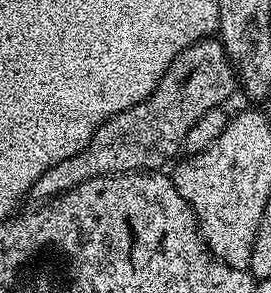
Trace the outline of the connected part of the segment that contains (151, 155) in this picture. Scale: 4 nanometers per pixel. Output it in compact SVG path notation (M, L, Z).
M221 40L197 41L176 55L152 95L136 103L136 107L128 107L128 111L120 111L120 115L108 118L94 132L84 151L44 171L44 175L40 175L40 179L36 179L30 188L29 200L45 203L51 197L58 197L72 187L97 177L161 170L165 161L173 162L183 152L184 135L188 135L196 119L208 111L225 106L225 101L233 93L236 93L234 66L230 64Z

